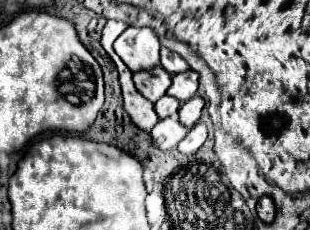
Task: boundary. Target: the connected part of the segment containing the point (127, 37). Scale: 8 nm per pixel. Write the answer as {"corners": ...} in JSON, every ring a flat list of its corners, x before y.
{"corners":[[126,28,114,42,114,50,132,72,152,70,160,62,160,42,152,28]]}

